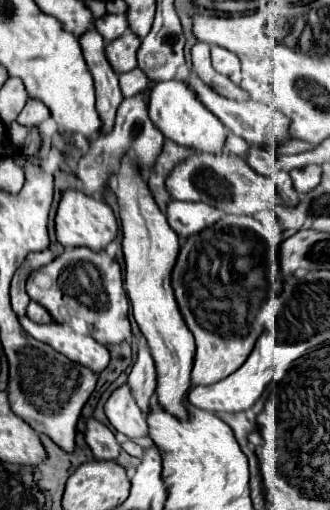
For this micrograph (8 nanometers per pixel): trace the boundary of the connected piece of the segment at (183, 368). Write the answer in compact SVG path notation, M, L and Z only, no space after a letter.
M126 158L118 170L116 188L120 218L122 218L122 250L126 258L126 292L132 302L134 318L144 334L150 354L156 364L156 400L164 412L174 418L186 420L186 392L190 388L190 370L194 360L194 336L190 334L182 314L176 306L174 292L170 286L170 270L176 262L180 242L176 232L170 228L166 216L156 208L156 202L148 190L146 180L140 176L130 158Z

